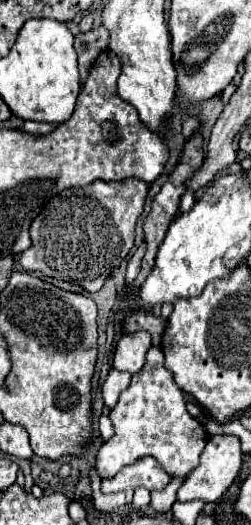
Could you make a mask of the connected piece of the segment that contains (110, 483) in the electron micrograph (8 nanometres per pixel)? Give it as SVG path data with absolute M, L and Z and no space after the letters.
M142 458L130 466L126 466L126 470L120 470L114 478L102 480L102 494L120 492L126 488L162 490L168 486L170 480L172 480L172 476L166 474L166 470L162 470L162 466L158 466L158 462L154 458Z

